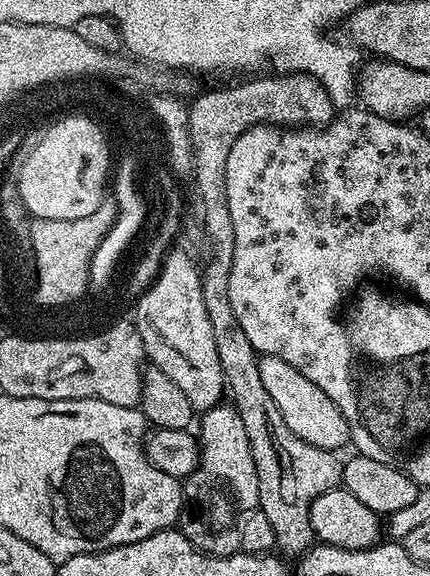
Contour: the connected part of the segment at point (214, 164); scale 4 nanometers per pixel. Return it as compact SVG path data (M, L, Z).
M283 73L280 75L257 75L252 79L241 79L238 85L229 85L226 89L209 89L198 95L189 105L189 130L193 143L193 161L197 191L201 195L201 205L205 208L205 233L213 240L209 249L209 262L201 269L201 286L203 287L203 307L207 307L207 319L211 319L211 332L215 335L215 351L219 351L219 363L223 367L225 384L231 403L239 411L243 419L243 427L247 427L247 439L251 443L251 455L255 459L255 471L259 475L258 506L267 515L271 528L275 530L276 548L282 554L300 555L309 552L315 544L313 536L313 520L311 511L313 501L319 499L327 491L341 485L342 458L334 450L320 449L295 435L287 423L283 423L283 415L279 415L279 407L275 407L275 399L267 395L267 387L263 387L263 378L259 376L259 356L251 347L251 339L239 327L239 319L235 319L235 310L231 307L231 259L235 255L235 227L231 227L231 211L227 207L227 155L231 155L231 147L243 131L256 125L280 125L282 127L324 127L333 120L335 106L321 81L306 73Z

